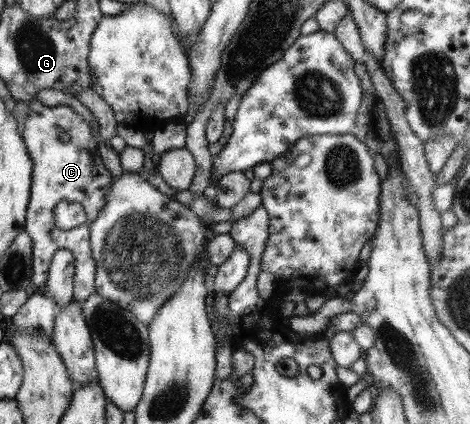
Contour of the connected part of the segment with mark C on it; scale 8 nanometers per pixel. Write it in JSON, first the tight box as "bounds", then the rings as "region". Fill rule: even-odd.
{"bounds":[22,99,112,301],"region":[[[34,99],[28,103],[28,114],[22,118],[24,141],[27,155],[32,161],[31,183],[29,201],[26,209],[24,231],[32,244],[32,263],[31,263],[31,284],[32,289],[41,289],[48,277],[48,270],[52,256],[58,250],[67,250],[73,255],[74,279],[72,283],[72,299],[75,301],[85,301],[94,292],[95,260],[91,257],[89,246],[89,224],[97,218],[101,207],[105,206],[105,194],[112,182],[112,176],[103,166],[101,157],[98,155],[97,142],[93,140],[89,125],[85,123],[69,106],[44,106],[39,100]],[[67,131],[70,138],[67,142],[60,142],[57,136],[59,133]],[[65,200],[69,203],[77,203],[83,207],[83,212],[87,222],[77,225],[69,231],[63,231],[55,227],[53,221],[53,207],[57,203]]]}

